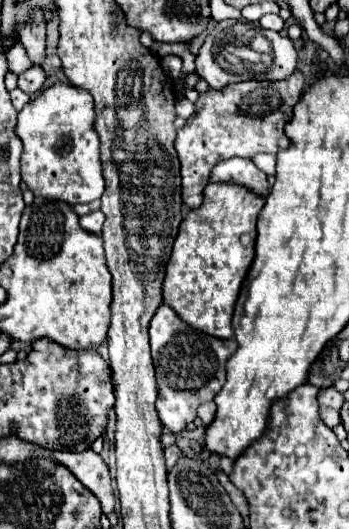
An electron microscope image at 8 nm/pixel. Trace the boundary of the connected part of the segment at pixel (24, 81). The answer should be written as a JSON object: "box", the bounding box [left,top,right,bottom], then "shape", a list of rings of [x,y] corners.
{"box":[18,66,46,94],"shape":[[[32,66],[32,68],[28,68],[26,72],[22,72],[18,76],[18,88],[24,90],[26,94],[34,94],[34,92],[38,92],[42,88],[44,80],[46,80],[44,70],[40,66]]]}

